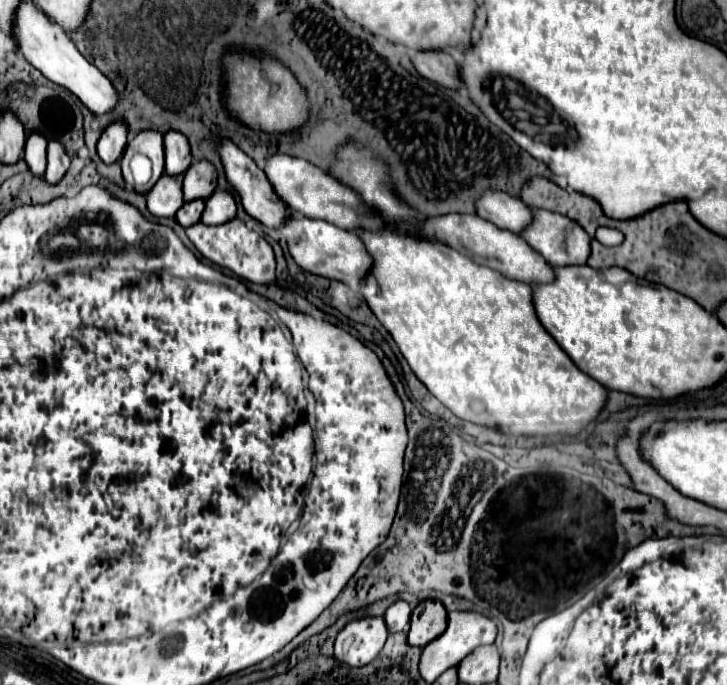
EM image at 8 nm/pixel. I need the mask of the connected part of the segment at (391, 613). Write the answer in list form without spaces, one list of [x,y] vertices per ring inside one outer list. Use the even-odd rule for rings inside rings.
[[[396,600],[384,614],[386,626],[390,632],[406,632],[408,624],[410,624],[410,614],[412,608],[406,600]]]

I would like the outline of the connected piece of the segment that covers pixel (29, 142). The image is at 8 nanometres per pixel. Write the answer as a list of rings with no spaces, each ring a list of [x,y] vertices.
[[[32,130],[32,134],[28,134],[26,138],[24,160],[32,170],[32,174],[44,174],[46,170],[46,144],[48,140],[38,130]]]

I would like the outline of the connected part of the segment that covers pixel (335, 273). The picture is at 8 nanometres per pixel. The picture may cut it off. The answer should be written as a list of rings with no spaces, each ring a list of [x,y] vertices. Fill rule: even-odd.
[[[290,216],[284,226],[284,236],[290,248],[290,254],[298,262],[300,268],[306,272],[340,280],[344,284],[360,284],[364,276],[372,270],[372,258],[360,238],[356,238],[354,232],[340,230],[324,220],[310,220],[310,218],[298,218]]]

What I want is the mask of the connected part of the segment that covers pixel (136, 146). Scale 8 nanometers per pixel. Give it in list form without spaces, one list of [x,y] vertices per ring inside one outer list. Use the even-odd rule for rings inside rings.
[[[142,130],[138,132],[126,146],[124,150],[124,158],[122,158],[122,174],[126,178],[126,184],[130,186],[130,168],[128,168],[128,162],[130,158],[140,152],[140,154],[146,154],[150,160],[152,160],[152,178],[146,186],[142,186],[142,192],[148,192],[156,180],[162,176],[164,172],[164,146],[162,146],[162,134],[156,132],[156,130]]]

